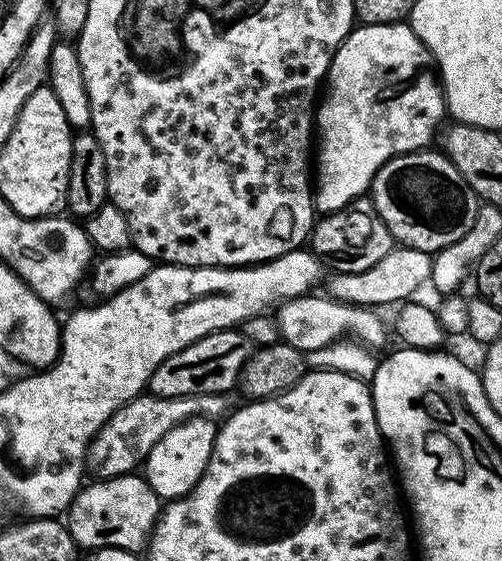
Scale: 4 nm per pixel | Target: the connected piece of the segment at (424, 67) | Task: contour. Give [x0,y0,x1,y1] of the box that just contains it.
[314,24,447,214]

